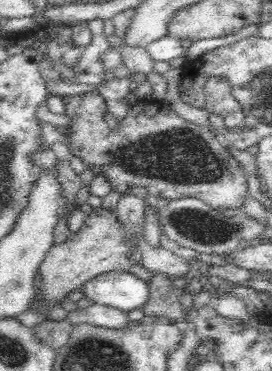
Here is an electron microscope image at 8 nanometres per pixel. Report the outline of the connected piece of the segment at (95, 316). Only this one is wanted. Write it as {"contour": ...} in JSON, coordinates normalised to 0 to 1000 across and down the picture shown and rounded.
{"contour":[[[349,814],[316,830],[283,827],[246,838],[246,863],[265,876],[327,871],[393,884],[445,884],[474,868],[463,841]]]}

